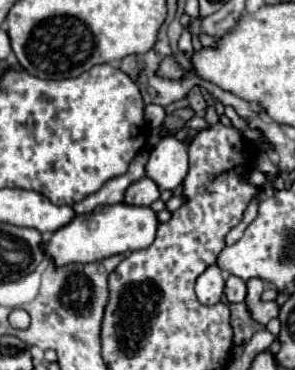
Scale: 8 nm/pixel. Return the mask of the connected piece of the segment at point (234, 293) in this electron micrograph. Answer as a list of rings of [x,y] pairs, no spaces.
[[[226,276],[226,288],[224,294],[230,302],[244,302],[246,298],[246,280],[240,280],[238,276]]]

